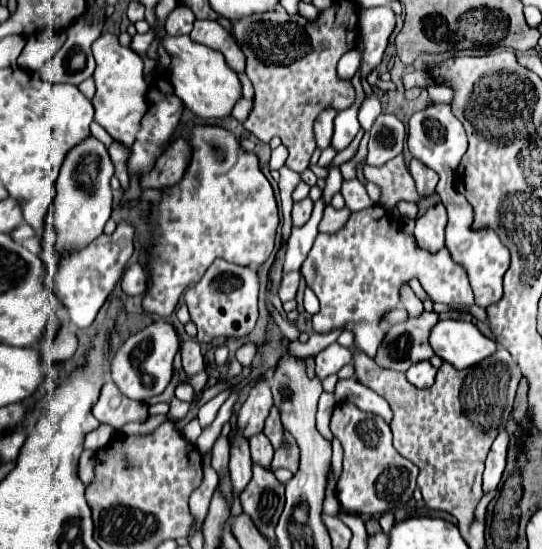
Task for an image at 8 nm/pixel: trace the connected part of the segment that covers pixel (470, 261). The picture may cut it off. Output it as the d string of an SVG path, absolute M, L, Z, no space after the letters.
M452 178L439 180L435 191L444 204L448 214L446 248L450 250L454 262L462 264L462 266L468 270L470 286L472 286L472 290L474 290L474 300L476 300L476 304L482 306L482 308L486 308L486 306L490 306L490 304L494 304L494 302L498 302L498 300L502 298L502 276L504 276L504 272L506 272L508 266L510 266L508 248L500 242L500 238L496 236L494 230L486 228L486 230L474 232L474 230L470 228L470 226L472 226L472 206L470 206L468 200L455 189L454 184L452 184Z

